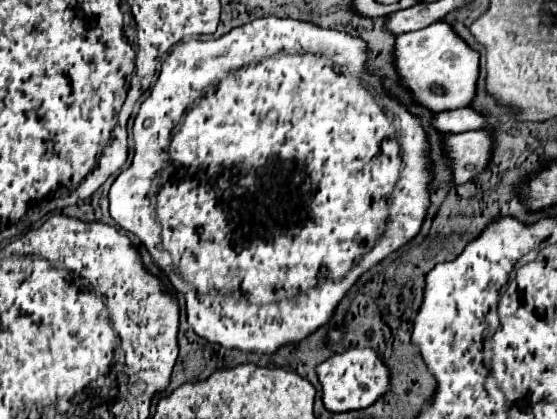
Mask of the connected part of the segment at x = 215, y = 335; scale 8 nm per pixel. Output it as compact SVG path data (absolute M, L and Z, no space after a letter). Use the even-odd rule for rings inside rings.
M268 16L232 28L216 40L180 42L176 50L172 50L168 58L162 62L160 76L150 96L142 102L140 112L136 116L136 144L132 164L126 170L122 170L122 174L114 180L108 192L110 216L122 230L134 234L146 246L152 260L160 260L164 276L170 280L174 290L184 296L188 324L200 338L212 344L220 344L224 348L236 348L258 354L274 354L288 344L296 344L308 338L320 326L330 322L340 300L358 282L363 273L418 236L426 220L426 212L430 208L430 192L434 180L434 164L430 158L428 134L424 132L422 120L418 116L414 116L404 104L392 99L388 90L384 89L384 80L366 70L369 53L368 44L364 44L364 40L350 36L342 30L306 24L302 20L292 18ZM152 182L156 188L154 194L150 192ZM236 288L242 294L236 296L236 302L240 302L240 306L232 308L218 302L220 292L236 292Z

